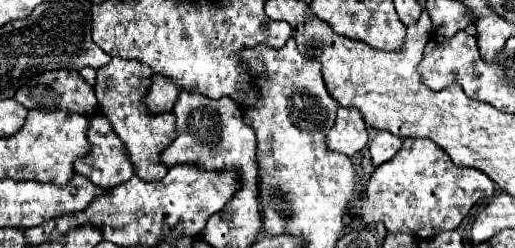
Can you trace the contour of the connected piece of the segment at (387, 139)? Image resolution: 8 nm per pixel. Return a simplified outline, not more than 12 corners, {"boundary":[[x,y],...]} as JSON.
{"boundary":[[377,132],[369,144],[375,166],[387,162],[403,140],[391,132]]}

